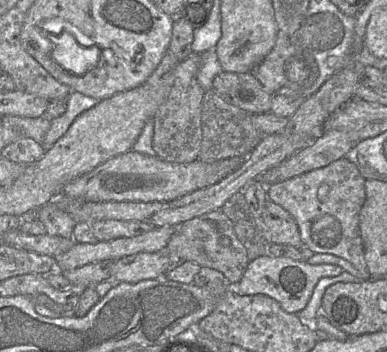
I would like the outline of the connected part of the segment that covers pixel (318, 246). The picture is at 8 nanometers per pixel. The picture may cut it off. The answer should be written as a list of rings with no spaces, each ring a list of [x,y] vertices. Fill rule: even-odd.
[[[345,157],[329,165],[311,170],[299,176],[267,186],[267,197],[280,205],[295,219],[303,244],[315,254],[333,254],[349,261],[359,272],[360,279],[371,278],[364,257],[364,245],[361,237],[359,216],[366,200],[365,178],[355,164]]]

